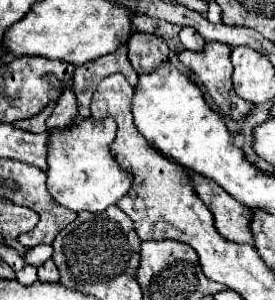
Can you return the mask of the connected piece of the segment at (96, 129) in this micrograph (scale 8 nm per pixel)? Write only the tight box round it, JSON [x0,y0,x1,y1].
[48,119,130,213]

